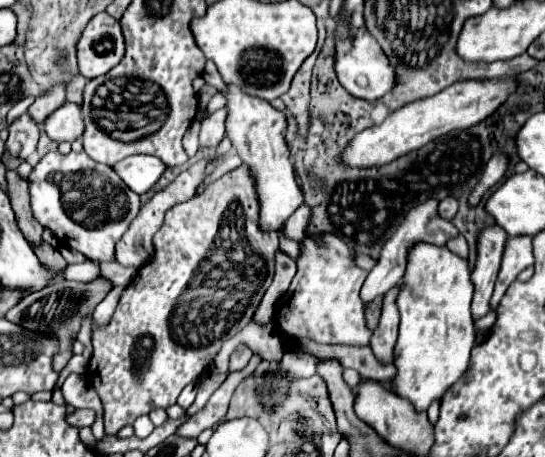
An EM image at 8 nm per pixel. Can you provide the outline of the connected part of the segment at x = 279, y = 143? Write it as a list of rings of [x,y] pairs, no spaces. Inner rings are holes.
[[[227,85],[225,101],[227,137],[231,139],[243,165],[249,167],[255,181],[255,191],[259,199],[259,227],[261,231],[279,231],[285,221],[303,205],[303,193],[297,185],[291,153],[285,141],[287,117],[283,111],[277,111],[269,101],[249,97],[243,89],[237,89],[237,85]]]

